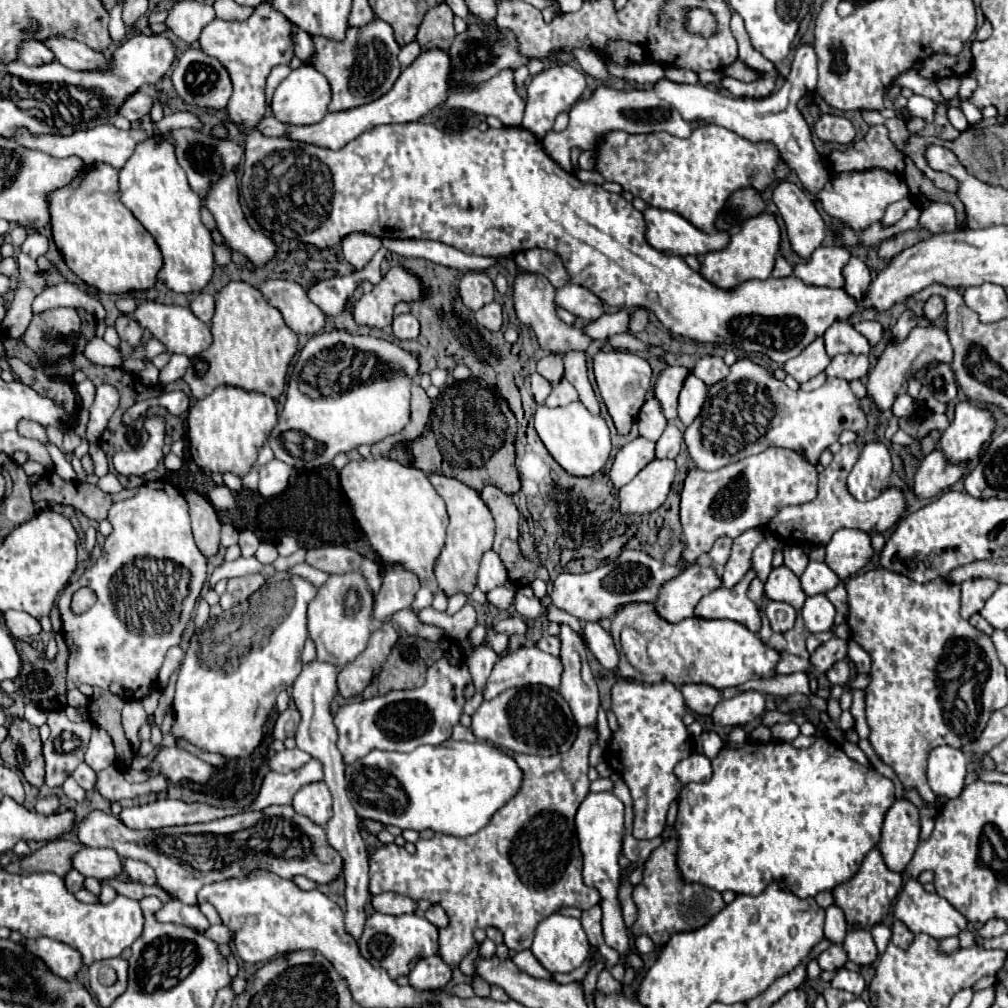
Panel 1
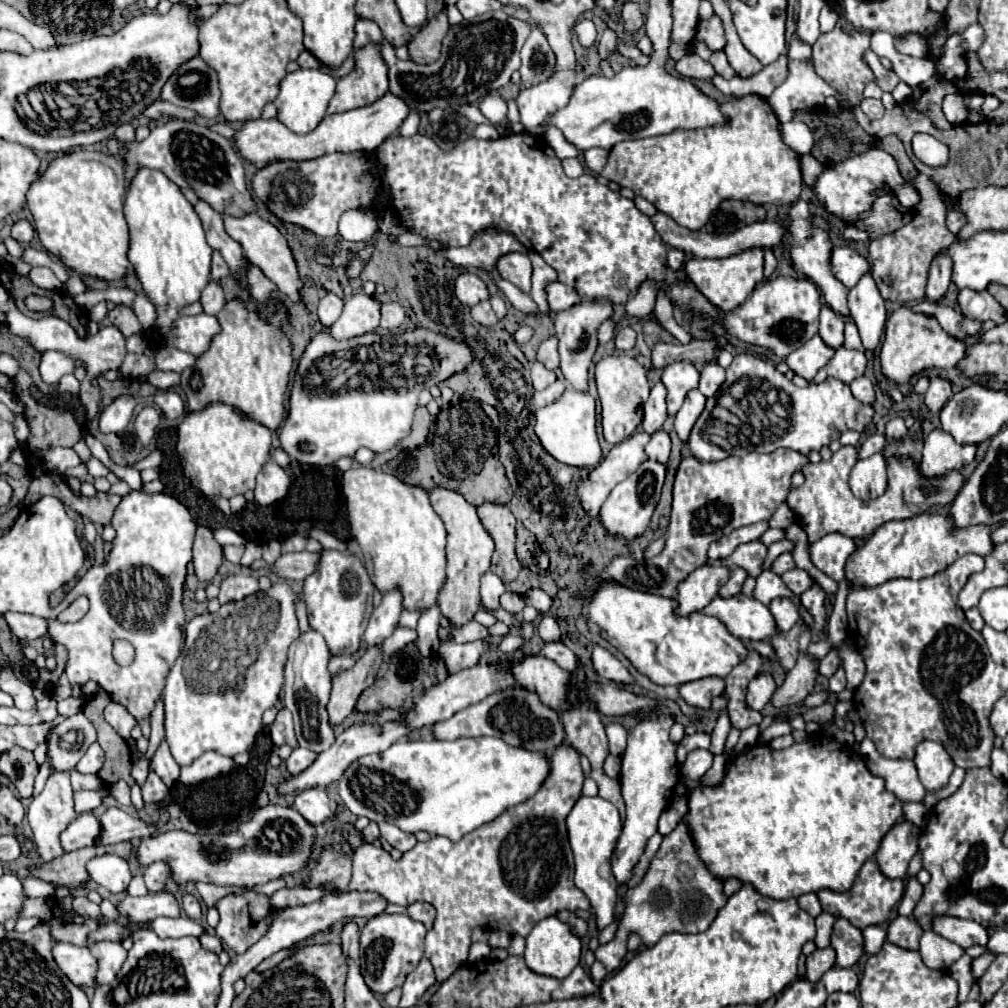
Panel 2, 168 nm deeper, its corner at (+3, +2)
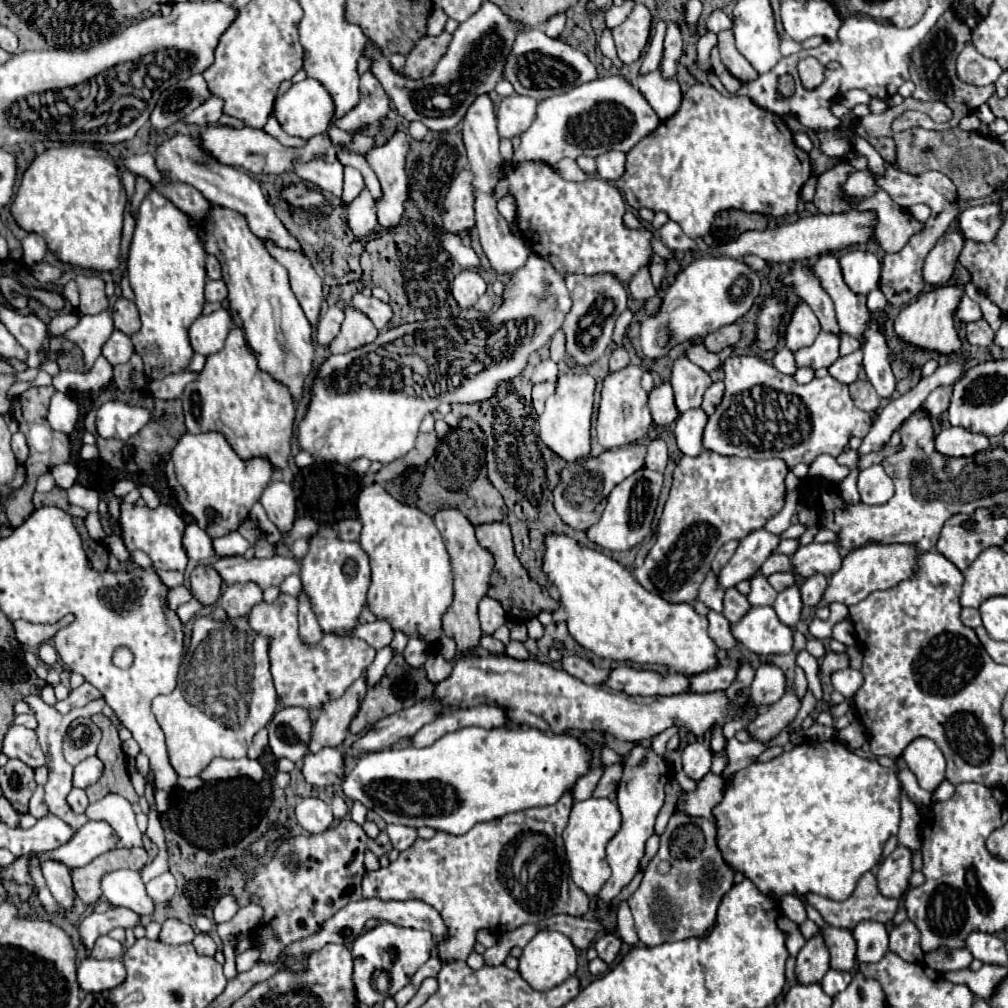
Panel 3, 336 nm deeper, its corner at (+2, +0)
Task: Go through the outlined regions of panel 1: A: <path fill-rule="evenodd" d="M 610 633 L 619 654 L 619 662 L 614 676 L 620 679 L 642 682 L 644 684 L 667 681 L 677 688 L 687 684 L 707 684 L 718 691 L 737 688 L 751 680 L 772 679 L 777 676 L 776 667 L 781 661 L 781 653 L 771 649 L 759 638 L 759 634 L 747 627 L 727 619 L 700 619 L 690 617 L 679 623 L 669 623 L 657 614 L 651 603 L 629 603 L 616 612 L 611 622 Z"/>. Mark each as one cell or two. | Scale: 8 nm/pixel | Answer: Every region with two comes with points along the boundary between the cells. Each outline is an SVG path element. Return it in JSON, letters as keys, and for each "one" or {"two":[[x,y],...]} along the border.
{"A":"one"}

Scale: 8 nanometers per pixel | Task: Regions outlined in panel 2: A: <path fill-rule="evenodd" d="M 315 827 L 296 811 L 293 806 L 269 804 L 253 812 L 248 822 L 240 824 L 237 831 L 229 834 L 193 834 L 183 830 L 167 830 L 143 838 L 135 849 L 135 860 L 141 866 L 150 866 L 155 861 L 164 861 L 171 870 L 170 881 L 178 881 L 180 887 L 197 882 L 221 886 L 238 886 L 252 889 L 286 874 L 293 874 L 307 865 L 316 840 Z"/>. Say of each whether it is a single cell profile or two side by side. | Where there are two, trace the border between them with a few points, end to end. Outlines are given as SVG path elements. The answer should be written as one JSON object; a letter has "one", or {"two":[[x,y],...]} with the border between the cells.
{"A":"one"}

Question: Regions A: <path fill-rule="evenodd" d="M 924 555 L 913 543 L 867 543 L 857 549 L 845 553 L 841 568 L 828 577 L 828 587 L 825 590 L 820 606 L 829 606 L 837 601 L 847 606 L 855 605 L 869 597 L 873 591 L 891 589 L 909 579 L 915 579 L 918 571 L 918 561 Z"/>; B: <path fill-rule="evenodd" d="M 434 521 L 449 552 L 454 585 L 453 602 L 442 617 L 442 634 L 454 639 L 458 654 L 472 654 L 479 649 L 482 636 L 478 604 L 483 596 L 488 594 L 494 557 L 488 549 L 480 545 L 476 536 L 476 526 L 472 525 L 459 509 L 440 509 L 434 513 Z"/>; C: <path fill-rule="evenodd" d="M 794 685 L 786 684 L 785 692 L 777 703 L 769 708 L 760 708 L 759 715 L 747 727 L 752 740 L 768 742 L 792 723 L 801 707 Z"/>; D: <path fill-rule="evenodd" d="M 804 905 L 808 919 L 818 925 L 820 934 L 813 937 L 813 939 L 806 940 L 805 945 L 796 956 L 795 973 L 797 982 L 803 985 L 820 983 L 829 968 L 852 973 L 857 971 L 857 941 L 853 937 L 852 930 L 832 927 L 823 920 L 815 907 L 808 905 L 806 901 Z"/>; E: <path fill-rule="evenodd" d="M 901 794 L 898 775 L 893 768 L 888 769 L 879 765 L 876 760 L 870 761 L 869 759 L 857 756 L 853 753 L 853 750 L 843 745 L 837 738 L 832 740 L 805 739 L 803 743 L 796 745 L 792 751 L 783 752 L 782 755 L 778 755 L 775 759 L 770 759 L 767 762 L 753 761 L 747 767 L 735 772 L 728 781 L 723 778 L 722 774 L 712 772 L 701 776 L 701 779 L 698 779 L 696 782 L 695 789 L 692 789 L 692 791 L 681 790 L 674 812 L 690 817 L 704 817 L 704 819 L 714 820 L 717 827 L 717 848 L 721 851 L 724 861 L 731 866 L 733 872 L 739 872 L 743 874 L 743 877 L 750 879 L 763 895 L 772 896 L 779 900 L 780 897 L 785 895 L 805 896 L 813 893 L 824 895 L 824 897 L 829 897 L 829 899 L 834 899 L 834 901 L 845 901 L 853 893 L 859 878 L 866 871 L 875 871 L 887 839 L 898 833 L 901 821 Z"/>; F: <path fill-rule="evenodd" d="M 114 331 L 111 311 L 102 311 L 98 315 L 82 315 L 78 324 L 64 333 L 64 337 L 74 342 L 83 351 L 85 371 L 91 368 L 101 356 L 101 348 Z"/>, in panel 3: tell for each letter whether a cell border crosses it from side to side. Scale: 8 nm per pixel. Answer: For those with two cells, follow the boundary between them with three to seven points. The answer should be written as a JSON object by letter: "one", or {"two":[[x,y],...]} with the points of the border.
{"A":"one","B":"one","C":"one","D":{"two":[[820,933],[824,945],[829,951],[830,967]]},"E":{"two":[[727,781],[720,800],[711,810],[714,819]]},"F":"one"}

